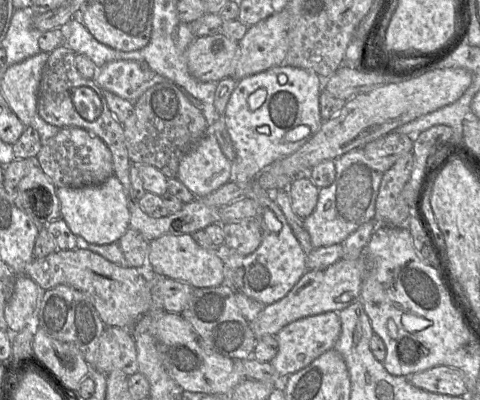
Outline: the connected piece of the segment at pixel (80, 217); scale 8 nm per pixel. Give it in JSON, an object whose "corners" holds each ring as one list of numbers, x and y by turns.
{"corners":[[113,174,99,185,80,188,59,187,61,217,71,232,90,244,116,243,129,228,130,212,123,186]]}

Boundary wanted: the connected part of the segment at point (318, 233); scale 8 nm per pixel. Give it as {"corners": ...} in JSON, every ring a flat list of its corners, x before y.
{"corners":[[356,148,335,160,336,175,333,183,319,189,314,211,303,219,313,248,341,244,351,233,375,216,376,198,382,174,365,164,363,148]]}

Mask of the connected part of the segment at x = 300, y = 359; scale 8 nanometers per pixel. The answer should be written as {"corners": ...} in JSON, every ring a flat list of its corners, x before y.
{"corners":[[325,312,304,317,283,327,275,335,278,341,278,352,270,362,281,381,305,368,326,351,334,348,340,332,341,321,338,312]]}

